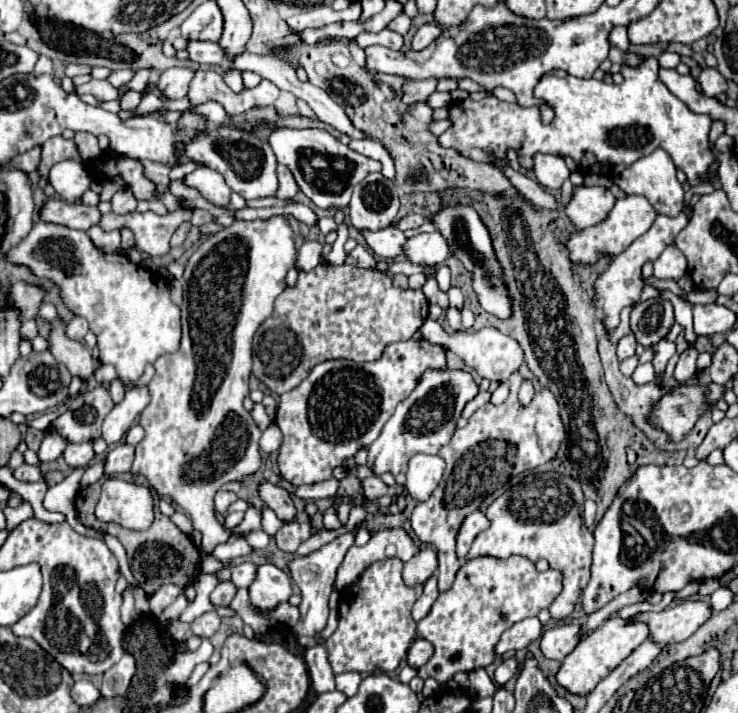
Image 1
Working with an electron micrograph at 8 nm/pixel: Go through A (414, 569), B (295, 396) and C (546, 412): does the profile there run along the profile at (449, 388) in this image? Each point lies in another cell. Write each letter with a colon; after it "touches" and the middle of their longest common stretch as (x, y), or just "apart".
A: apart
B: touches (405, 398)
C: touches (448, 442)

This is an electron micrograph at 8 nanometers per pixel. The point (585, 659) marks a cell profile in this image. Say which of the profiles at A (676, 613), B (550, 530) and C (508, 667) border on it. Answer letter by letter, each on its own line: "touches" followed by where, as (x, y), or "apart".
A: touches (642, 621)
B: apart
C: apart

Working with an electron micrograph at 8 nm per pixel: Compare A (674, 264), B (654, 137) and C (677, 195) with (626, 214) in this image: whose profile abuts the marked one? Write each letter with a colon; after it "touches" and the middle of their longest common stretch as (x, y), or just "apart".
A: apart
B: apart
C: touches (645, 198)

